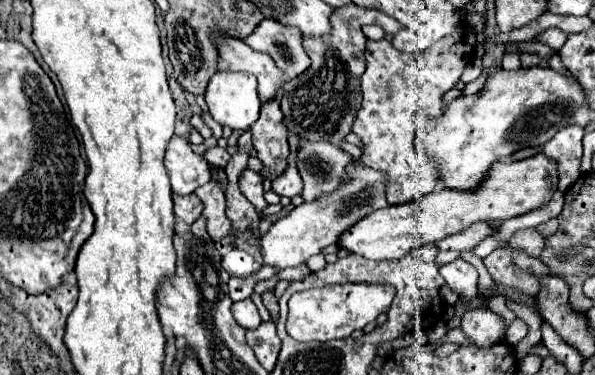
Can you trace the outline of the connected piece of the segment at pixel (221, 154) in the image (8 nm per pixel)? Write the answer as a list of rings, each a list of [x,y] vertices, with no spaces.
[[[218,145],[216,147],[210,147],[204,151],[204,159],[210,163],[210,165],[216,165],[216,167],[226,167],[228,161],[230,161],[230,155],[226,149],[220,149]]]

